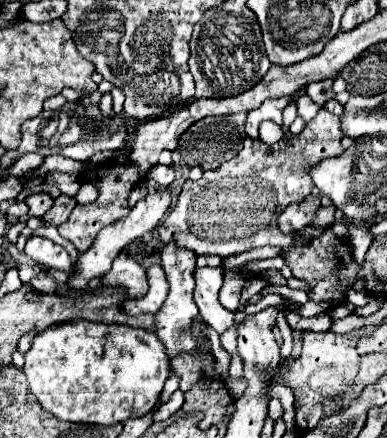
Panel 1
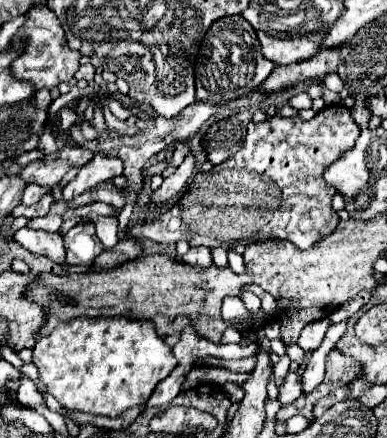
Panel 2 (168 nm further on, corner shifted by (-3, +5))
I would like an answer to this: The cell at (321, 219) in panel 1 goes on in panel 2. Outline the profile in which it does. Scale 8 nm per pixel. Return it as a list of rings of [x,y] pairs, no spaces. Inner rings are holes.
[[[341,103],[327,105],[311,121],[301,121],[299,117],[283,119],[279,115],[263,123],[251,121],[247,125],[245,143],[233,157],[229,157],[221,165],[215,165],[209,173],[197,173],[183,193],[181,201],[173,209],[169,209],[151,223],[133,227],[131,235],[147,237],[161,245],[171,245],[183,239],[191,247],[205,245],[209,249],[223,247],[227,251],[239,243],[249,245],[265,239],[287,239],[297,247],[307,249],[323,239],[323,235],[335,231],[335,227],[339,225],[339,215],[331,209],[331,199],[335,191],[323,181],[323,169],[339,159],[347,149],[351,149],[357,137],[359,127],[355,125],[351,111]]]

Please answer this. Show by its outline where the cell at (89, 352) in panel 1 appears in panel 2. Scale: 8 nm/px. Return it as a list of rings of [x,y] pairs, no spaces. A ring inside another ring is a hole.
[[[79,317],[59,323],[33,349],[33,363],[47,393],[69,411],[119,417],[135,405],[147,403],[151,391],[177,365],[171,347],[159,339],[151,321],[127,317]]]

